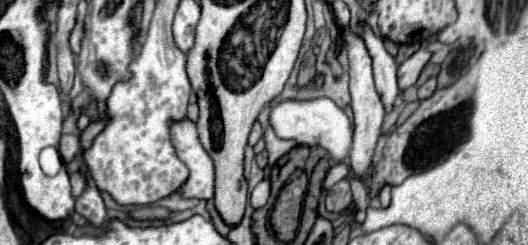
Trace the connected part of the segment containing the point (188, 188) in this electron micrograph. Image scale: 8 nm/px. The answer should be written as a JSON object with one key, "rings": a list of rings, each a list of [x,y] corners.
{"rings":[[[189,118],[173,120],[169,128],[171,128],[171,140],[177,150],[177,156],[189,168],[189,178],[185,180],[185,184],[181,184],[177,194],[181,194],[183,198],[211,200],[213,180],[215,180],[213,160],[199,142],[195,122],[191,122]]]}

